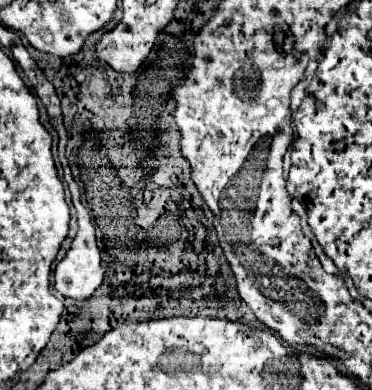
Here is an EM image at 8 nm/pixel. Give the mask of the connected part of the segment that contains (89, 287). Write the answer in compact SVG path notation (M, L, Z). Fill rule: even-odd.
M65 133L63 138L59 138L60 144L62 145L58 145L58 157L64 170L64 180L69 187L71 196L73 196L73 206L75 206L75 210L77 210L77 214L79 214L79 232L77 232L75 240L71 242L69 252L65 254L65 258L63 258L63 260L57 264L57 268L55 268L55 288L57 288L63 296L69 296L69 298L73 298L73 300L85 300L85 298L89 298L89 296L101 286L101 282L103 282L101 254L99 254L99 248L97 248L97 244L95 244L95 228L93 228L93 222L91 222L91 218L89 218L89 214L87 214L87 210L85 210L85 206L81 204L81 198L79 198L79 194L81 194L81 192L79 192L79 184L73 180L71 167L65 157L65 148L68 140L67 133Z

